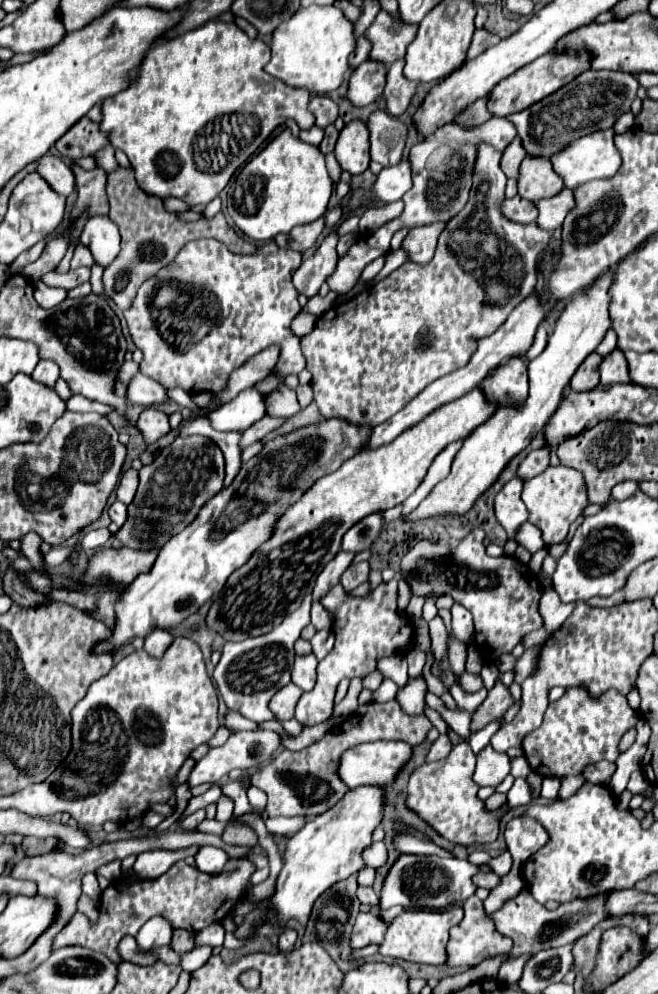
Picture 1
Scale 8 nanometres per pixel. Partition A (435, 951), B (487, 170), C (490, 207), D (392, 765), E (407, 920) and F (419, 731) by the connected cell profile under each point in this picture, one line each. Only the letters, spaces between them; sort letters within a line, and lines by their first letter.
A E
B C
D
F

